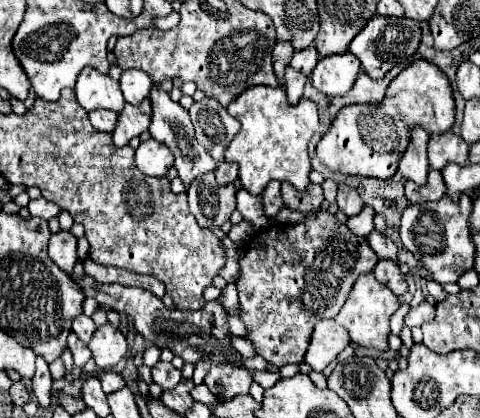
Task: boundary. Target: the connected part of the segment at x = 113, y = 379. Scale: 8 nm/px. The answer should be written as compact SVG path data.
M100 371L100 373L98 373L98 379L100 379L102 389L104 389L106 393L118 391L118 389L122 389L122 387L126 385L126 383L124 383L124 379L122 379L122 375L112 373L112 371Z

